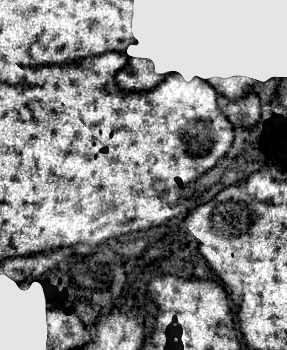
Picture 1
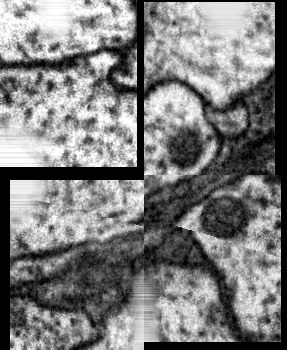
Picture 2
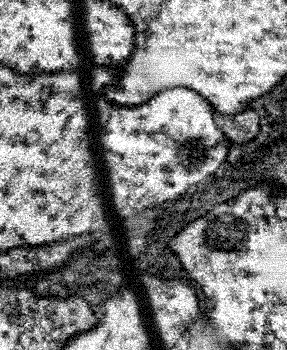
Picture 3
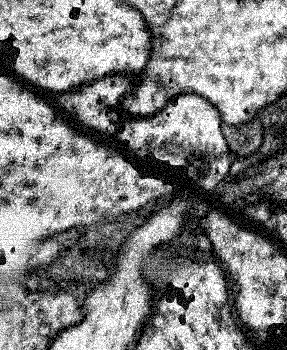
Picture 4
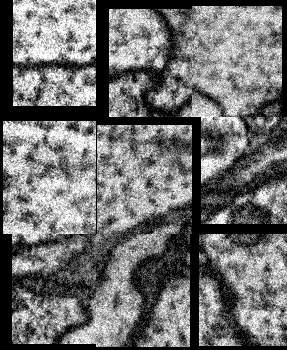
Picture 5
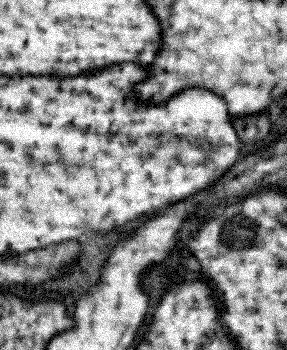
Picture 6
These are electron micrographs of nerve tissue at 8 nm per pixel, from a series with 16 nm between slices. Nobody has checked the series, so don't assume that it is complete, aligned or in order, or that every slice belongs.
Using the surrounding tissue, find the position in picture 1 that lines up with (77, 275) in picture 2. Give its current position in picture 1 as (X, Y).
(68, 276)

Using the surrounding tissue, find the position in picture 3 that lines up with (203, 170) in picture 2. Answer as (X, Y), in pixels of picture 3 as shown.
(211, 174)

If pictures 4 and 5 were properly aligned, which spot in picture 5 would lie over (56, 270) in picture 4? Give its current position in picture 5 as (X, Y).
(62, 273)

